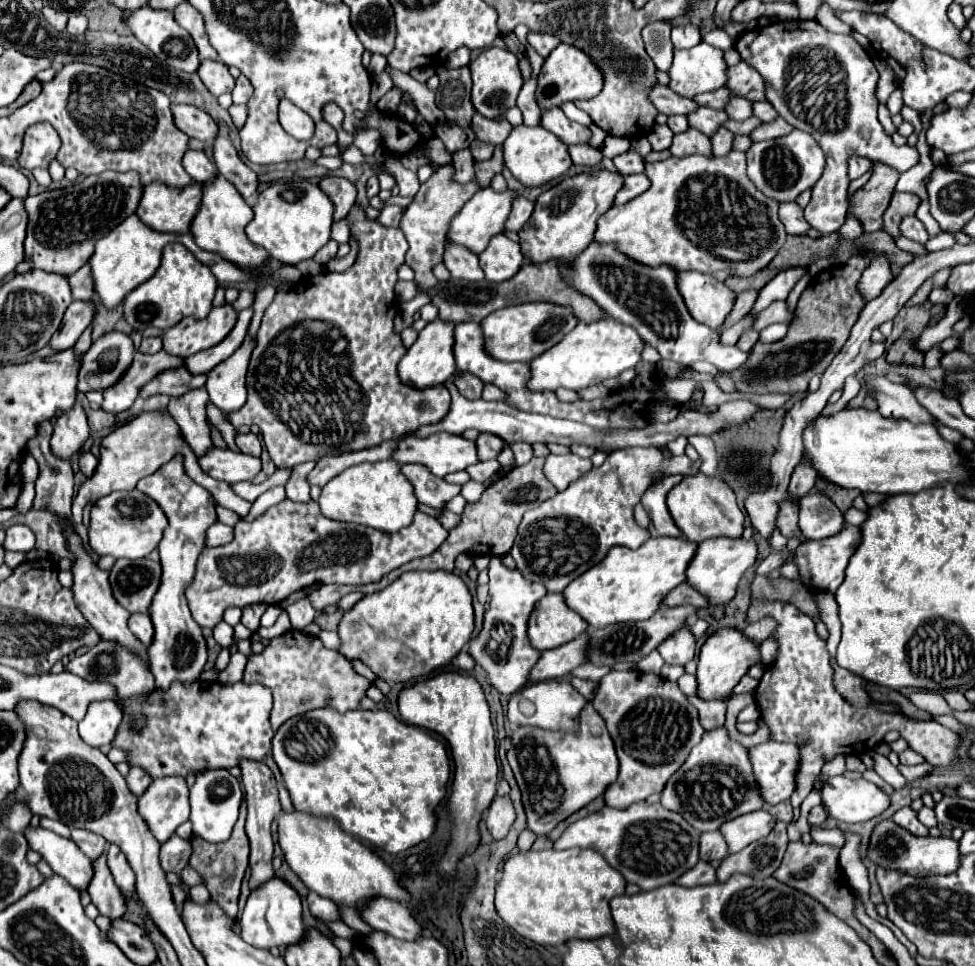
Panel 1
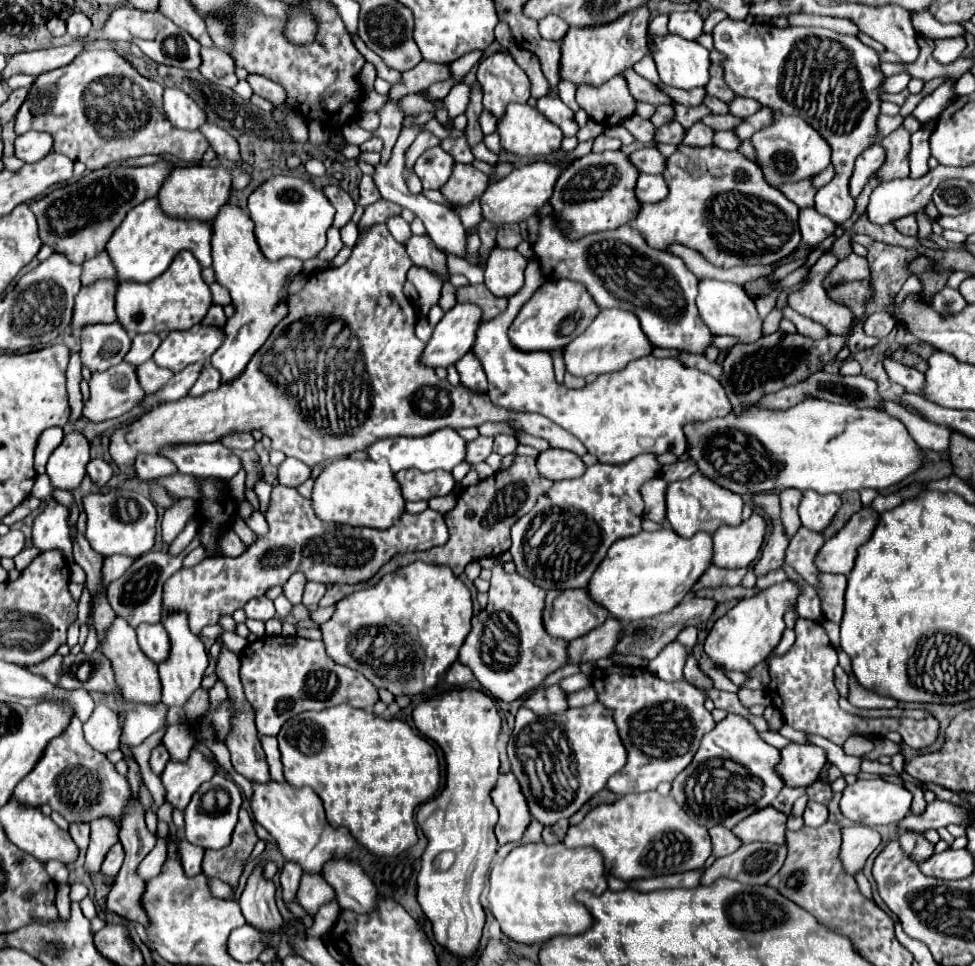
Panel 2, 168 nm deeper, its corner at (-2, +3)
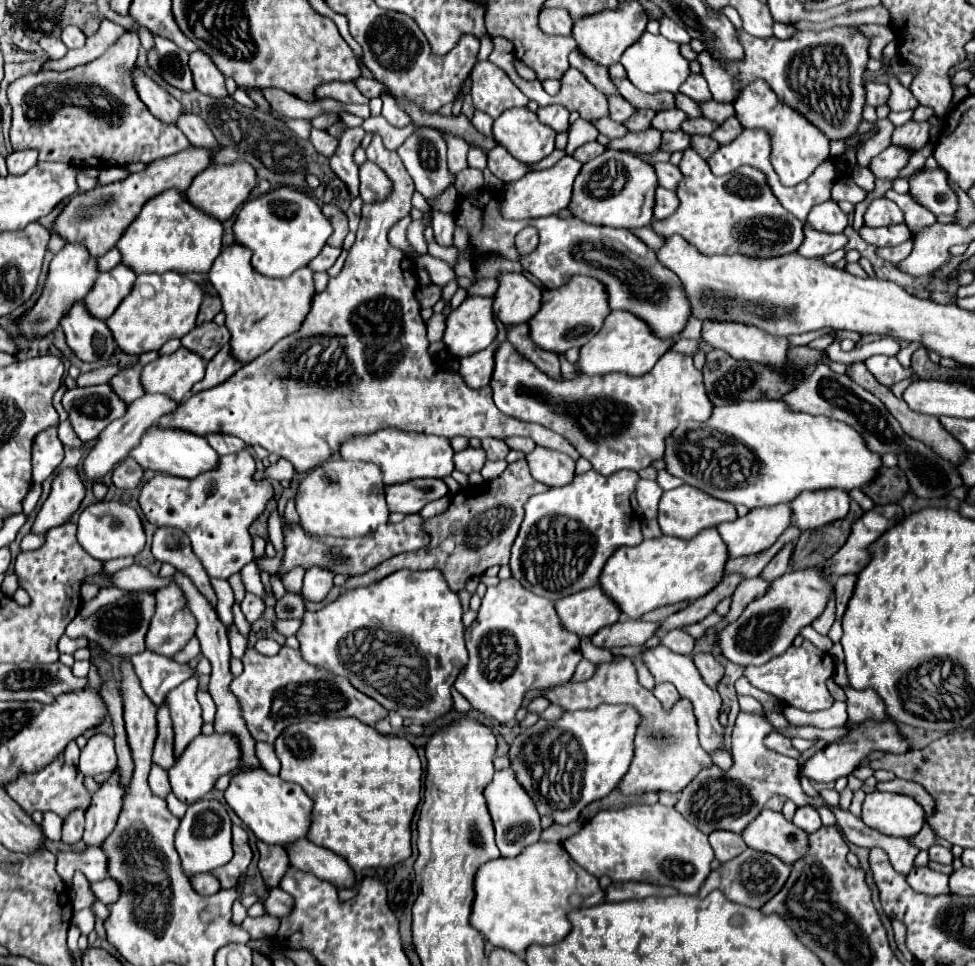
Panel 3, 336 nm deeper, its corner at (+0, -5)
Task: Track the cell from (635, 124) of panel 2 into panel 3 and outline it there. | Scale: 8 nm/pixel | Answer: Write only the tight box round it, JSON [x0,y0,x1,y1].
[593,118,629,140]

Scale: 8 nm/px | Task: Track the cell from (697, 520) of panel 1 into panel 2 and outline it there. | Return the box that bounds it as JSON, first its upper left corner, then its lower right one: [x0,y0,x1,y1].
[665,472,743,538]

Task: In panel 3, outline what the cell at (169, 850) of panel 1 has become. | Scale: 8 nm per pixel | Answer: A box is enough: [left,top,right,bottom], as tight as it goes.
[191,872,221,896]

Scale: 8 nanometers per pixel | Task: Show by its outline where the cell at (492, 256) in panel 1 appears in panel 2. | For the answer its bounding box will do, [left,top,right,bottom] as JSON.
[485,248,527,298]

